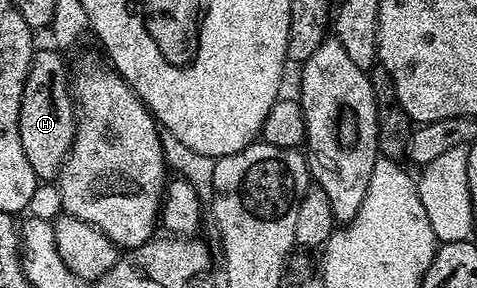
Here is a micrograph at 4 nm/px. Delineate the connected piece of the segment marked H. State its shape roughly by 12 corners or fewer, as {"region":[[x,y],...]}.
{"region":[[35,49],[20,100],[20,148],[57,179],[74,143],[72,74]]}

